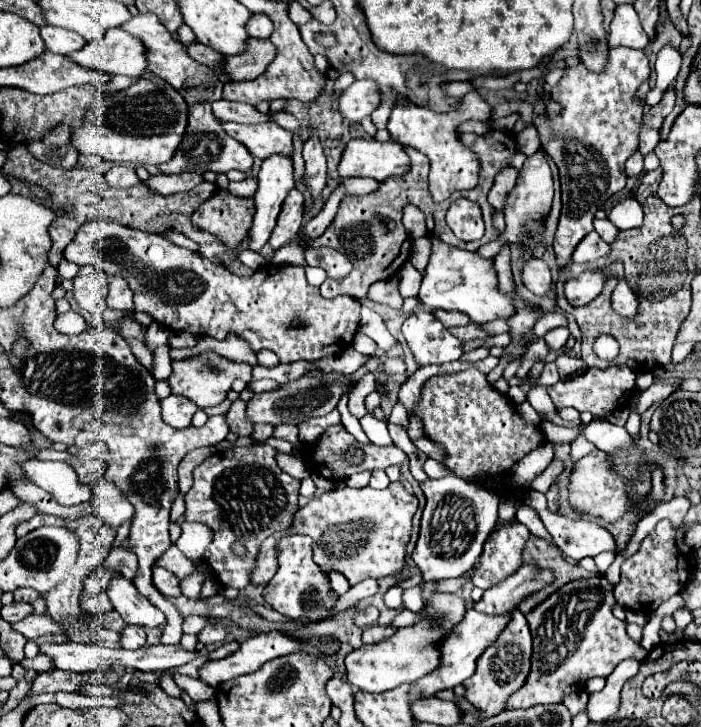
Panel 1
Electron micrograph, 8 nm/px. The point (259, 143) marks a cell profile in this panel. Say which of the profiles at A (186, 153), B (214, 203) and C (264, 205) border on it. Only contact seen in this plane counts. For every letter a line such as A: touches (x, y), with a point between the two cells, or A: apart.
A: touches (236, 140)
B: apart
C: touches (276, 153)

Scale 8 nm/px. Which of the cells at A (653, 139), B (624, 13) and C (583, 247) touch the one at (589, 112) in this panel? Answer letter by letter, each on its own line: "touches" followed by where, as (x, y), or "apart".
A: touches (638, 136)
B: touches (627, 46)
C: touches (577, 244)

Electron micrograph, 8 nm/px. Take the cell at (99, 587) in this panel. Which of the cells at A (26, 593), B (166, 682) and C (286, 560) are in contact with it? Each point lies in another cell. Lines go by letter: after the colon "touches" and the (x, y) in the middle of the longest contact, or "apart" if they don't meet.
A: apart
B: apart
C: apart

